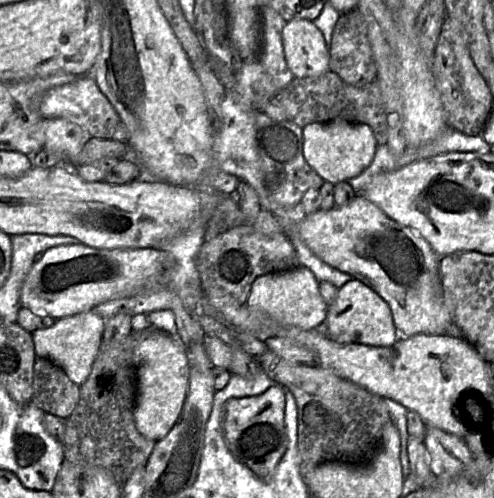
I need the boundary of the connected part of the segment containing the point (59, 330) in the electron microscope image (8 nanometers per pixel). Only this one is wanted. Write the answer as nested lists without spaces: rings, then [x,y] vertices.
[[[92,310],[63,316],[56,319],[51,326],[32,333],[35,354],[57,364],[72,382],[80,386],[91,372],[102,344],[104,329],[104,320]]]

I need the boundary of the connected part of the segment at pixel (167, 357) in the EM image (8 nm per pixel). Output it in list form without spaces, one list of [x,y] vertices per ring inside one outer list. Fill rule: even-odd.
[[[155,331],[137,344],[133,361],[137,389],[135,425],[140,434],[157,442],[172,429],[183,409],[189,386],[187,352],[176,336]]]

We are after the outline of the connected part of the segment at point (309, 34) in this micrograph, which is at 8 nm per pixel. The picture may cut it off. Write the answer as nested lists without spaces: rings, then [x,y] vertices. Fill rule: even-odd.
[[[287,21],[282,41],[288,68],[295,77],[319,76],[329,70],[329,47],[312,21]]]

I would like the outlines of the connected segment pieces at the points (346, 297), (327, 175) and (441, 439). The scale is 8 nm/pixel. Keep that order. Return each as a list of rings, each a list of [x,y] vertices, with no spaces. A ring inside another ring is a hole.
[[[352,278],[338,288],[334,300],[327,307],[327,336],[342,344],[363,344],[388,347],[397,339],[397,328],[389,305],[370,287]]]
[[[346,120],[314,122],[303,128],[303,154],[306,162],[324,181],[336,184],[361,174],[373,159],[377,142],[371,128]]]
[[[426,425],[423,443],[430,455],[432,470],[440,482],[457,477],[471,462],[472,452],[462,438]]]

